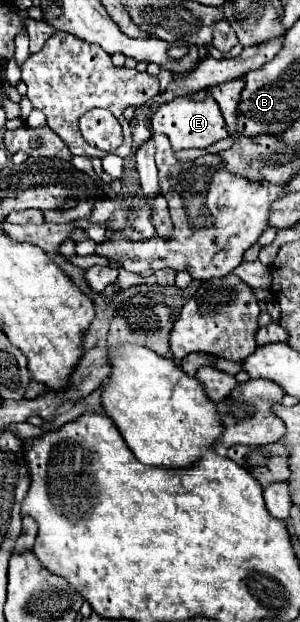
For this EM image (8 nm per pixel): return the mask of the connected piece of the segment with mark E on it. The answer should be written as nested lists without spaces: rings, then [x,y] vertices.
[[[206,93],[204,99],[194,99],[194,97],[176,97],[170,103],[164,103],[156,109],[152,115],[152,129],[156,133],[168,135],[172,149],[206,149],[212,143],[220,141],[222,137],[228,137],[228,129],[224,123],[224,117],[216,105],[216,101]]]

